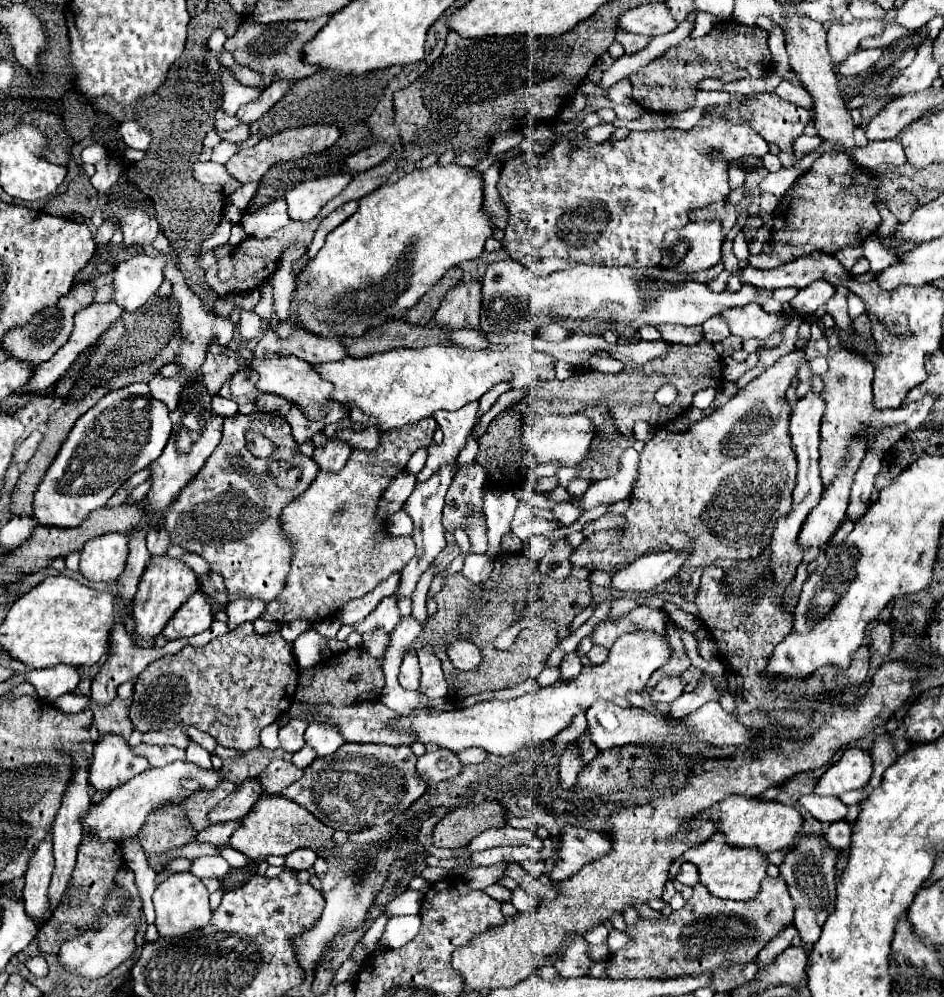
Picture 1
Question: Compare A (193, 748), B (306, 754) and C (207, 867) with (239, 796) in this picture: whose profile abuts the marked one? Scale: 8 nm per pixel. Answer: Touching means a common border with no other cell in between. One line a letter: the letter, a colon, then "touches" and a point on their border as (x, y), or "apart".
A: apart
B: apart
C: apart

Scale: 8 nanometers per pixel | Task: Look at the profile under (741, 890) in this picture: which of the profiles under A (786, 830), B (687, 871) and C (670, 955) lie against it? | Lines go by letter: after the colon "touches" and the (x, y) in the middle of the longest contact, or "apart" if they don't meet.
A: touches (739, 846)
B: touches (695, 866)
C: touches (731, 899)

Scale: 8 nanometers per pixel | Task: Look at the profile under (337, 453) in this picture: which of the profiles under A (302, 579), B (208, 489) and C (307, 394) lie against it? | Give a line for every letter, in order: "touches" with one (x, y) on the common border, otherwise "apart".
A: touches (341, 467)
B: touches (316, 463)
C: apart

